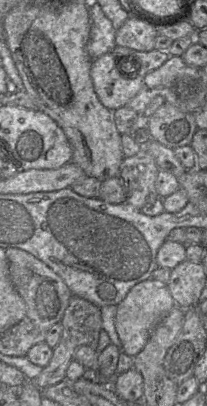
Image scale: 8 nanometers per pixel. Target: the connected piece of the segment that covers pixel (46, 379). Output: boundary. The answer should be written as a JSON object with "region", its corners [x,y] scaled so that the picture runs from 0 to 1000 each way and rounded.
{"region":[[[348,727],[295,786],[295,798],[295,833],[256,860],[242,892],[174,931],[150,936],[188,958],[256,951],[319,931],[324,906],[357,887],[357,867],[382,852],[420,850],[454,862],[469,860],[478,820],[493,813],[488,759],[406,734]]]}

